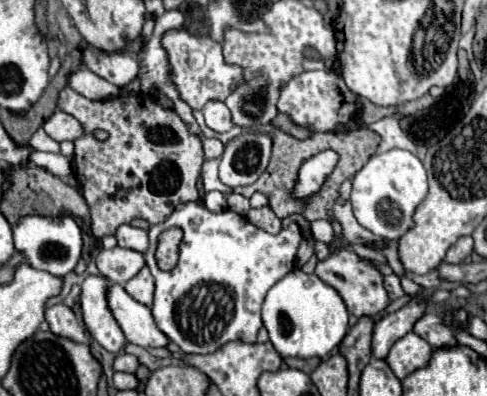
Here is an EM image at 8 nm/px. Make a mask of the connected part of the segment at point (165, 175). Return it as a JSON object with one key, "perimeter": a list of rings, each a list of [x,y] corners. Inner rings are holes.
{"perimeter":[[[65,87],[59,93],[57,109],[83,125],[83,135],[73,141],[73,163],[83,199],[89,205],[91,233],[97,239],[113,235],[119,225],[131,223],[135,217],[151,225],[161,223],[177,205],[199,199],[197,181],[205,161],[201,139],[187,131],[173,109],[161,107],[151,95],[91,101]],[[97,129],[107,131],[109,137],[105,141],[95,139]]]}

